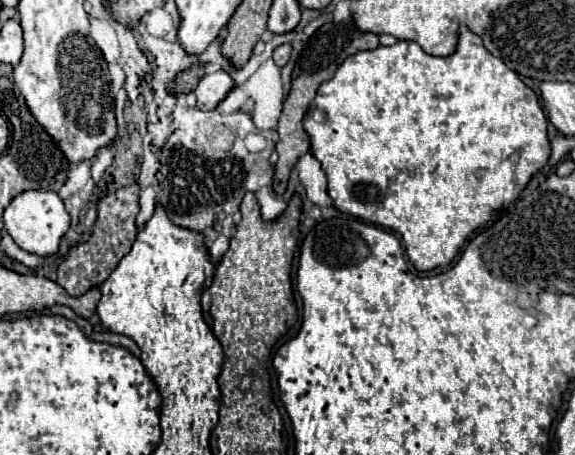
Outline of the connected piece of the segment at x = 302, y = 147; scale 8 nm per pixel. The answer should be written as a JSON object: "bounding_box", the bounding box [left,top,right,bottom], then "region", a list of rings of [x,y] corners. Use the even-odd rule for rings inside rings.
{"bounding_box":[272,20,378,194],"region":[[[348,20],[348,22],[342,22],[342,24],[332,24],[332,22],[324,24],[308,40],[308,44],[302,48],[300,58],[298,58],[298,62],[294,66],[294,72],[292,72],[292,86],[290,86],[288,98],[284,102],[282,116],[278,120],[278,130],[276,130],[278,132],[278,142],[276,142],[278,162],[276,162],[276,168],[274,168],[274,184],[272,184],[272,190],[276,194],[284,194],[286,192],[286,184],[288,184],[288,176],[290,176],[292,166],[296,166],[300,156],[310,150],[308,136],[306,136],[306,132],[302,128],[302,118],[304,118],[310,102],[314,100],[316,90],[320,88],[320,84],[324,80],[330,80],[334,76],[334,72],[338,70],[338,66],[348,56],[352,56],[352,54],[356,54],[360,50],[374,50],[376,46],[378,46],[378,36],[376,34],[362,34]]]}

